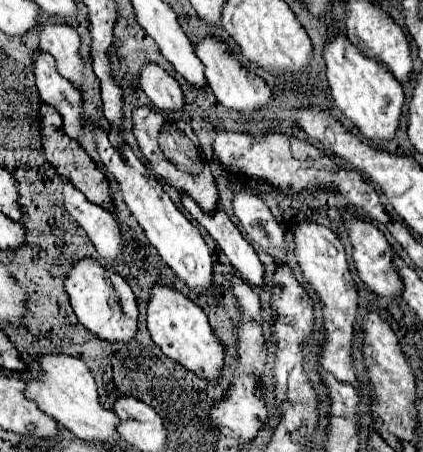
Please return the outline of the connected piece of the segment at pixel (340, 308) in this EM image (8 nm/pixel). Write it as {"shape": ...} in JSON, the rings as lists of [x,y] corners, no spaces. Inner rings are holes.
{"shape":[[[300,224],[294,230],[294,252],[296,260],[302,266],[304,278],[308,284],[314,286],[316,294],[324,302],[324,352],[320,354],[320,364],[326,372],[334,374],[340,382],[350,384],[358,394],[362,392],[362,386],[358,382],[354,360],[352,360],[352,342],[354,342],[354,320],[358,314],[358,286],[352,278],[346,250],[342,242],[322,224]]]}

